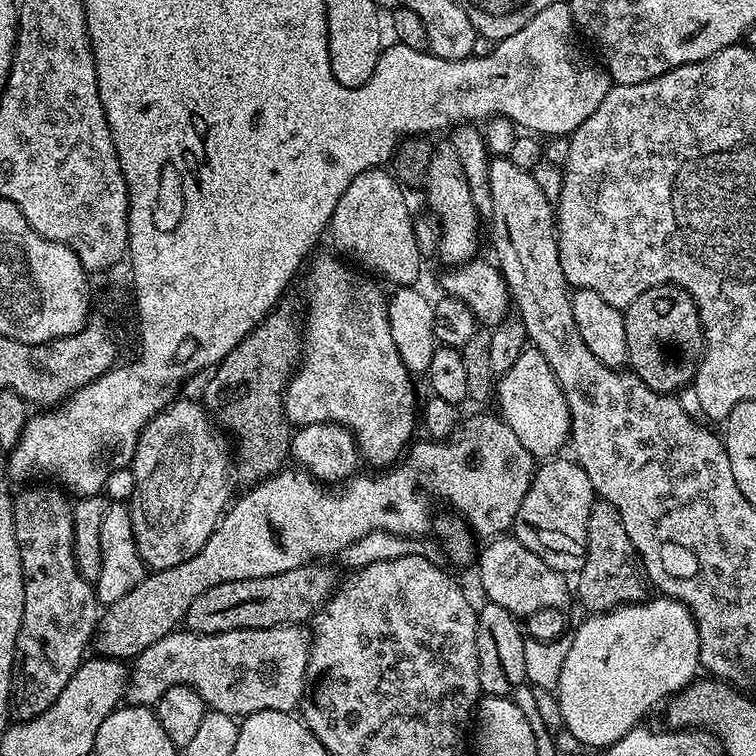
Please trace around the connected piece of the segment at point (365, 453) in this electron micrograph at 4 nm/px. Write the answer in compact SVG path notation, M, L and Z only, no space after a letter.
M313 255L306 268L306 273L308 272L308 320L306 316L302 324L302 359L299 361L292 379L289 380L284 391L284 415L296 426L305 424L341 424L356 439L356 451L359 452L361 461L365 465L367 463L373 464L373 469L384 470L401 459L402 453L409 447L410 441L413 439L412 431L415 430L416 426L418 428L418 402L416 404L416 388L412 385L414 376L403 364L402 358L398 354L398 348L391 337L386 292L384 294L383 290L375 284L377 281L371 275L365 274L352 266L347 268L343 264L345 261L339 255L336 256Z

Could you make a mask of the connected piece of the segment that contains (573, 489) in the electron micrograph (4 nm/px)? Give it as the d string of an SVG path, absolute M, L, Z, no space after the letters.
M548 458L537 467L530 490L516 515L514 535L526 550L538 554L546 566L565 574L579 573L588 553L588 519L594 493L586 470L575 459Z

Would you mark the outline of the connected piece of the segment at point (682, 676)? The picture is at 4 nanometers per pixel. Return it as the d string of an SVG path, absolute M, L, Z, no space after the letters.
M663 594L653 598L645 599L639 604L622 604L619 608L612 608L608 612L597 612L589 615L588 620L584 620L580 624L580 629L570 636L570 654L566 654L566 662L562 662L562 670L560 677L554 689L556 695L556 704L560 707L560 720L564 723L564 728L577 740L580 744L585 744L588 748L600 748L607 750L614 742L618 742L632 728L637 727L641 723L640 720L655 704L663 705L665 701L681 692L683 688L688 687L697 679L700 667L700 639L698 638L698 626L694 622L694 618L690 614L690 610L680 600L674 600L670 596Z

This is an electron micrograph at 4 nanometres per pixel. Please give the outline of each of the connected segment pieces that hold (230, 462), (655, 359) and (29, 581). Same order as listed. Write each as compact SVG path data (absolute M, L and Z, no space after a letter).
M183 398L167 404L142 430L130 465L134 478L130 511L136 555L144 559L149 569L178 566L194 558L194 554L198 554L198 550L206 546L217 522L229 507L234 496L231 480L231 476L234 476L234 460L230 455L229 445L228 448L224 445L223 438L225 439L203 403L196 401L195 404L194 401Z
M659 284L648 288L634 302L630 302L623 309L624 325L626 326L626 350L628 351L627 367L636 373L650 390L661 394L679 393L679 388L684 388L693 383L696 378L696 367L700 365L700 358L704 354L704 331L700 325L698 306L694 298L677 284Z
M44 487L48 488L28 488L20 493L17 491L12 502L14 534L20 543L24 575L22 626L16 639L16 661L12 667L12 693L8 703L11 719L16 722L33 720L42 714L42 710L54 706L54 698L66 690L66 682L74 678L78 666L84 663L84 651L93 643L96 626L102 615L93 581L82 578L74 562L74 518L69 497L59 487Z

